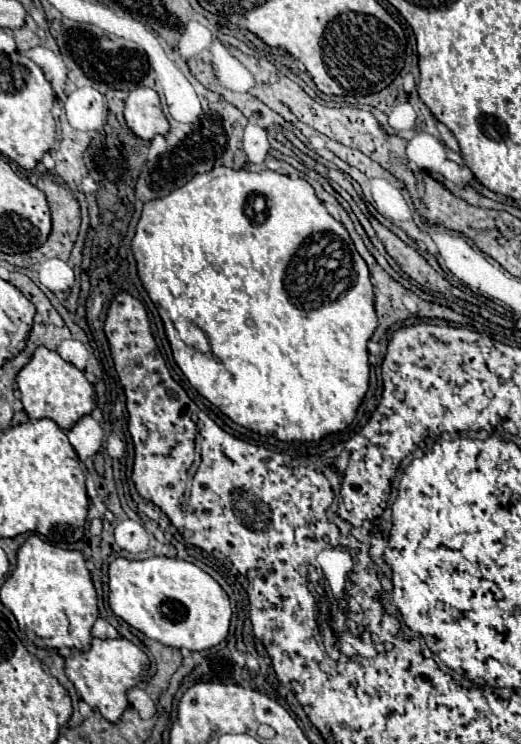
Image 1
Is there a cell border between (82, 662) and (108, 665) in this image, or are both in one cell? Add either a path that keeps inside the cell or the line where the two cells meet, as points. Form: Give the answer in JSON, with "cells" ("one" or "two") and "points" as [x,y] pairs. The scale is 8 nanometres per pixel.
{"cells":"one","points":[[84,663]]}

